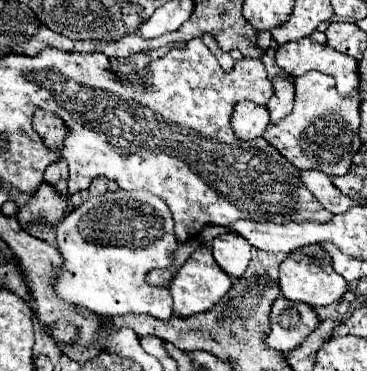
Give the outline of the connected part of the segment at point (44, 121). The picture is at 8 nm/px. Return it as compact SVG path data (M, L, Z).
M37 109L33 115L33 129L43 139L49 149L61 151L65 137L69 135L69 127L61 121L59 115L47 113L45 109Z

